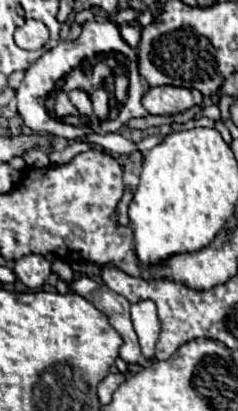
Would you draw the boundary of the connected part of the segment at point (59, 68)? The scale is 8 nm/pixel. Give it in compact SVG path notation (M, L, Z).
M97 20L85 22L83 32L81 32L81 36L75 42L61 42L59 46L51 48L49 52L45 52L45 56L41 56L41 60L37 60L37 64L31 64L25 70L25 78L23 78L21 86L17 88L17 112L23 118L23 124L27 128L31 128L33 132L49 132L49 134L55 134L55 136L61 136L61 138L67 138L67 140L79 140L85 134L89 134L91 132L89 126L71 126L71 124L65 124L65 122L57 120L55 116L51 116L49 110L45 108L45 100L47 100L49 92L55 88L55 84L63 76L67 76L83 60L87 60L91 56L97 56L97 54L103 54L103 52L123 54L125 58L129 58L129 64L133 62L133 66L135 66L135 58L137 58L135 56L135 50L129 48L123 42L123 38L119 36L119 28L115 24L97 22Z

